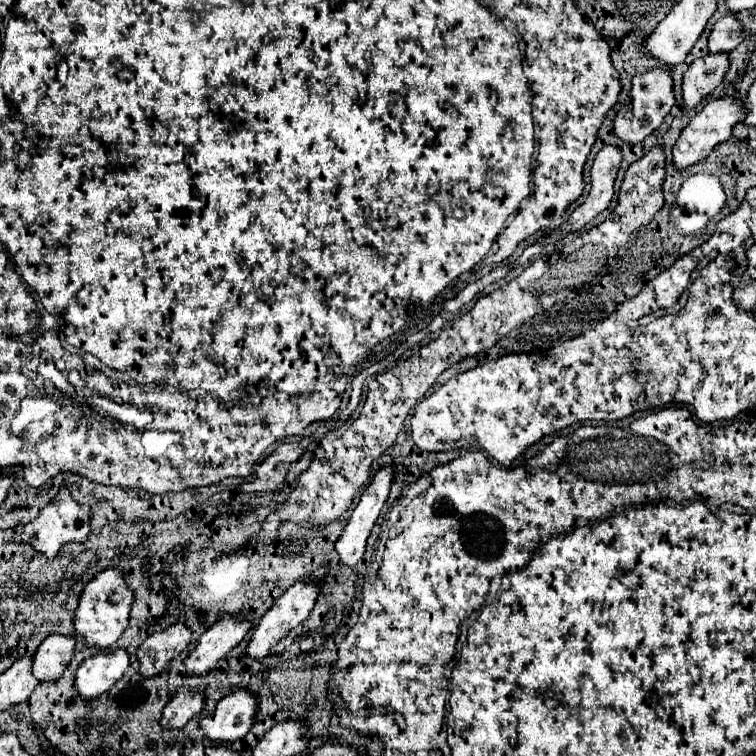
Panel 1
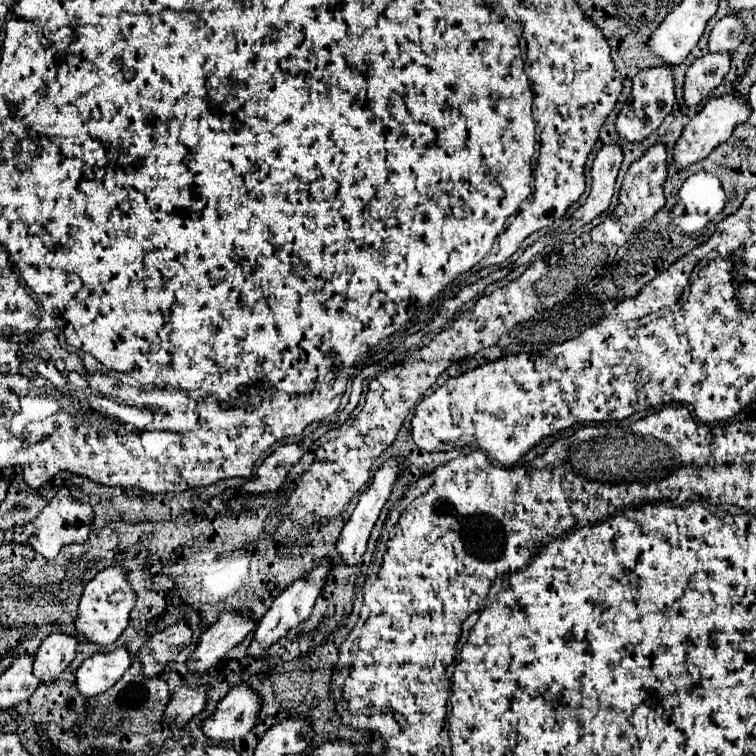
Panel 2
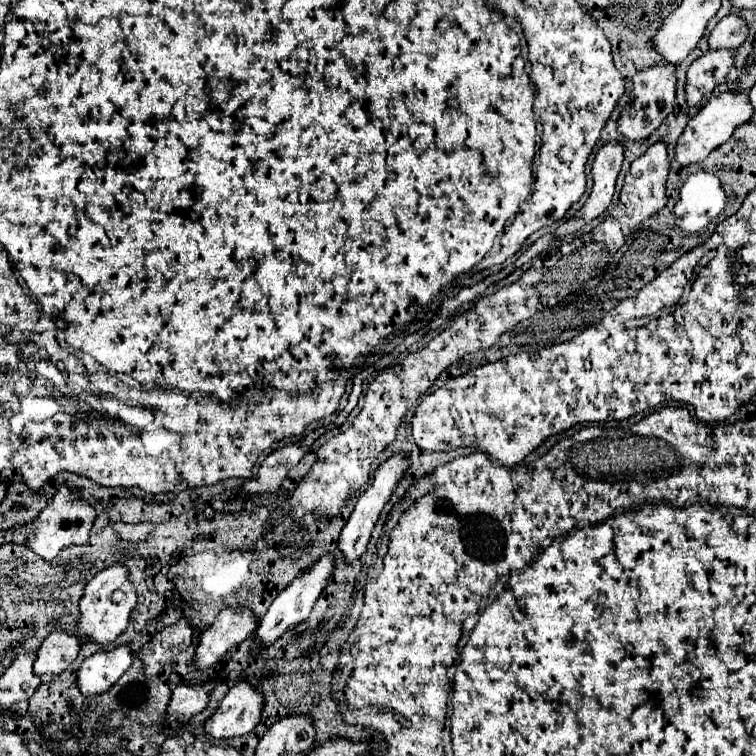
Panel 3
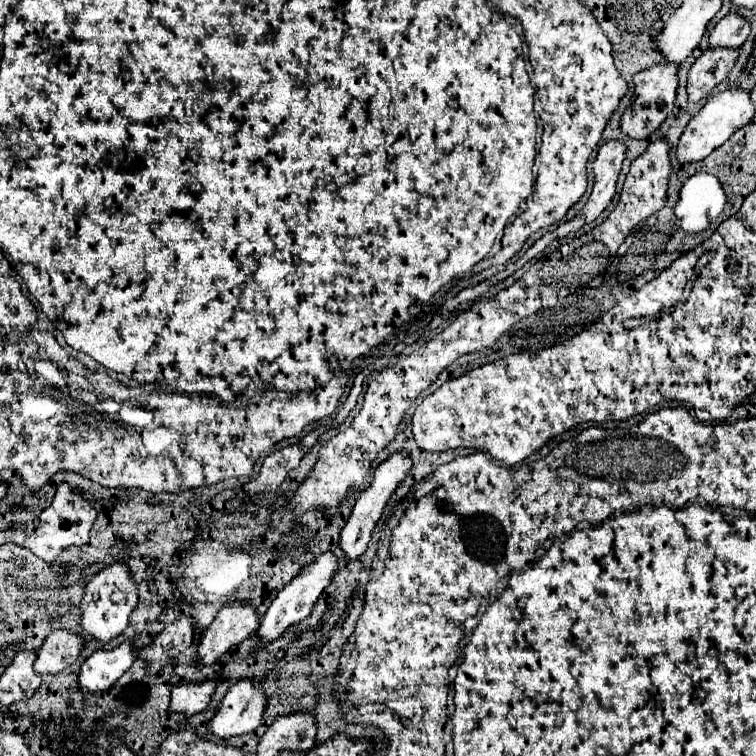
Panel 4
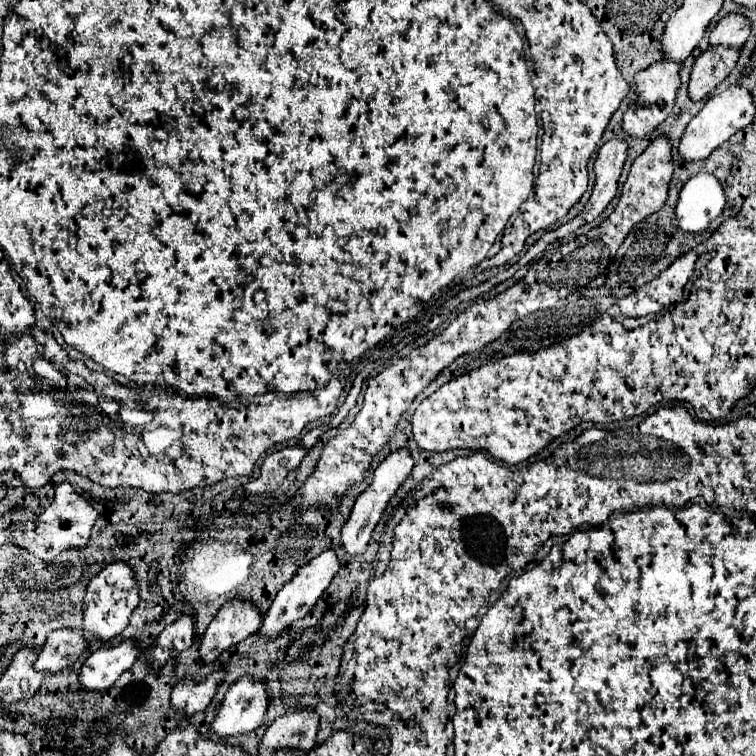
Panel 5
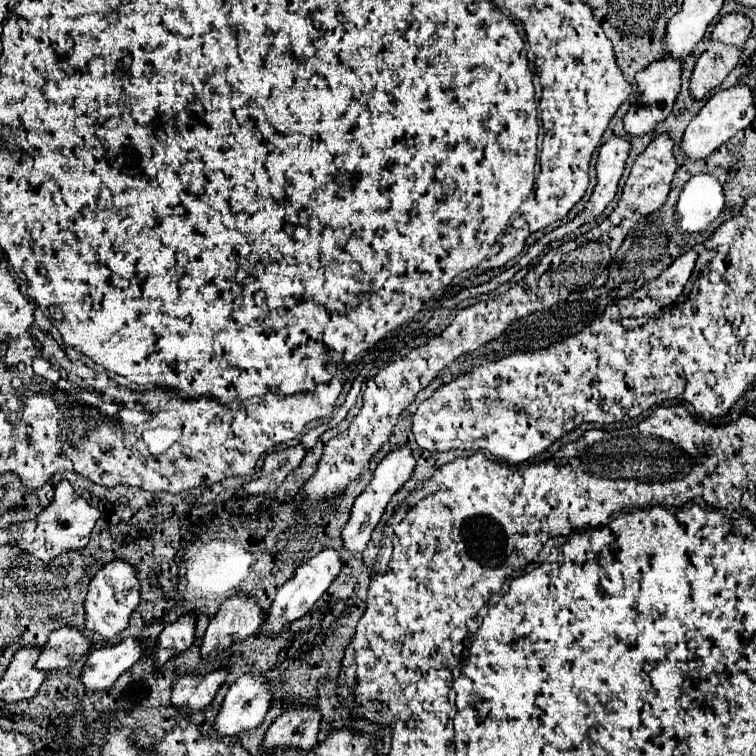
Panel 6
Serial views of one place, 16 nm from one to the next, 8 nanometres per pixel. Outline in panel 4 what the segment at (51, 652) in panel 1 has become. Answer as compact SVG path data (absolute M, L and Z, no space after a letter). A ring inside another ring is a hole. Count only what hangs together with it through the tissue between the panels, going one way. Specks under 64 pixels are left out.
M54 630L44 640L38 650L38 658L34 662L36 674L42 676L56 676L64 668L68 668L80 654L84 640L80 634L68 630Z

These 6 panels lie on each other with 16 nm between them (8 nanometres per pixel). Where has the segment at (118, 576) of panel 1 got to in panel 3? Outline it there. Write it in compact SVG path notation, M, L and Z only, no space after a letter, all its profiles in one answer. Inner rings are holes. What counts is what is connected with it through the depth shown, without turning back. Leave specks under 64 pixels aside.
M120 564L108 566L102 572L98 572L84 588L84 596L80 600L78 632L84 634L90 642L108 646L126 630L134 606L136 606L136 590L128 580L128 570Z

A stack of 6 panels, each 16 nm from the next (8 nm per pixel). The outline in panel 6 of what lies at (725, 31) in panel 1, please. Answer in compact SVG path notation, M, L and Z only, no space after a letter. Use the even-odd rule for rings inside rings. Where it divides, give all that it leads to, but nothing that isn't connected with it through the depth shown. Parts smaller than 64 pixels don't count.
M726 14L710 32L710 42L722 42L732 46L744 46L752 30L750 18L744 14Z

